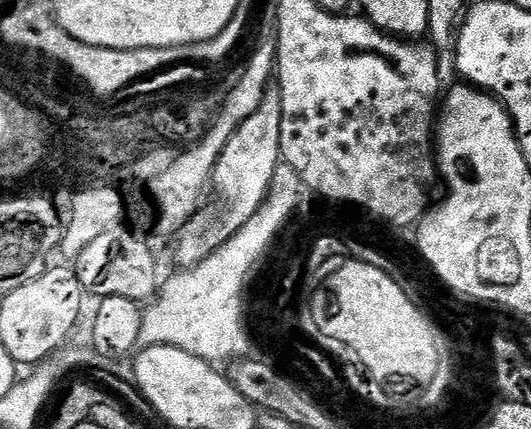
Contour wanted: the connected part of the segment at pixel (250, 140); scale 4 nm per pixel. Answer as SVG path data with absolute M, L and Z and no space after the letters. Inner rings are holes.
M273 86L266 92L259 110L251 114L231 134L231 142L223 150L213 171L212 183L216 190L241 192L245 200L257 200L261 192L269 192L269 184L281 159L281 127L283 126L283 102L281 89Z

